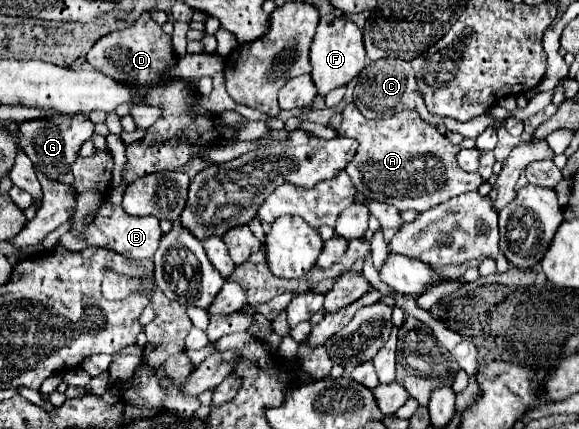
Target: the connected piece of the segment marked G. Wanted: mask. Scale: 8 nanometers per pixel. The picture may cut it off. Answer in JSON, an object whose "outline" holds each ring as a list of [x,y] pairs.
{"outline":[[[54,114],[36,120],[24,120],[20,124],[20,134],[28,158],[52,180],[58,180],[58,174],[70,172],[72,162],[78,158],[80,146],[94,134],[94,124],[86,114]]]}

